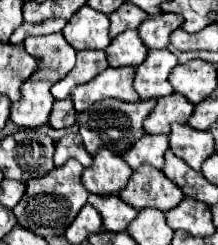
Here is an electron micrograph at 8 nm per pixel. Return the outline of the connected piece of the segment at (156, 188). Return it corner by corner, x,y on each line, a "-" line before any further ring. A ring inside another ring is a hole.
142,164
138,170
134,170
132,178
118,196
136,210
152,206
162,212
178,206
184,198
180,188
176,188
176,184
172,184
162,170
152,168
150,164

